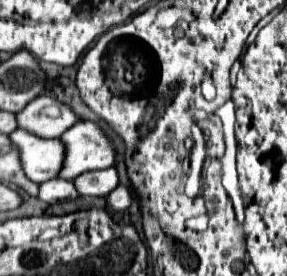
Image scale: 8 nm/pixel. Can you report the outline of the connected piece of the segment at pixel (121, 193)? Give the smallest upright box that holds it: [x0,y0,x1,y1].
[108,185,132,211]

